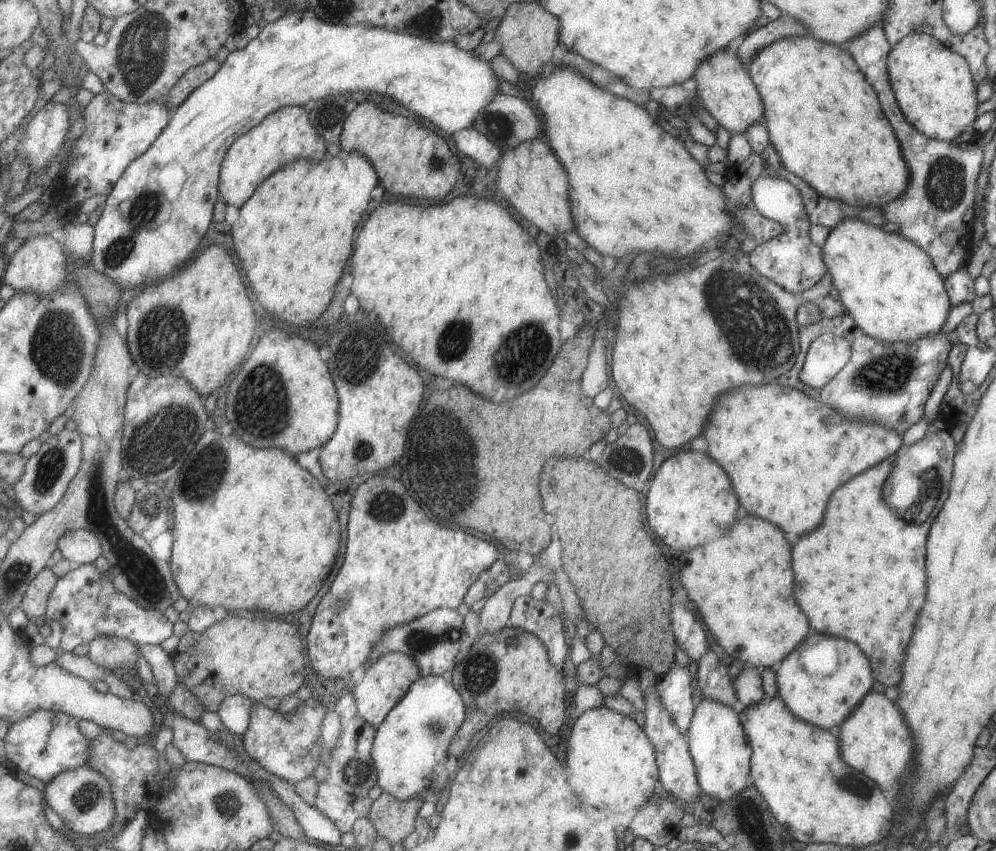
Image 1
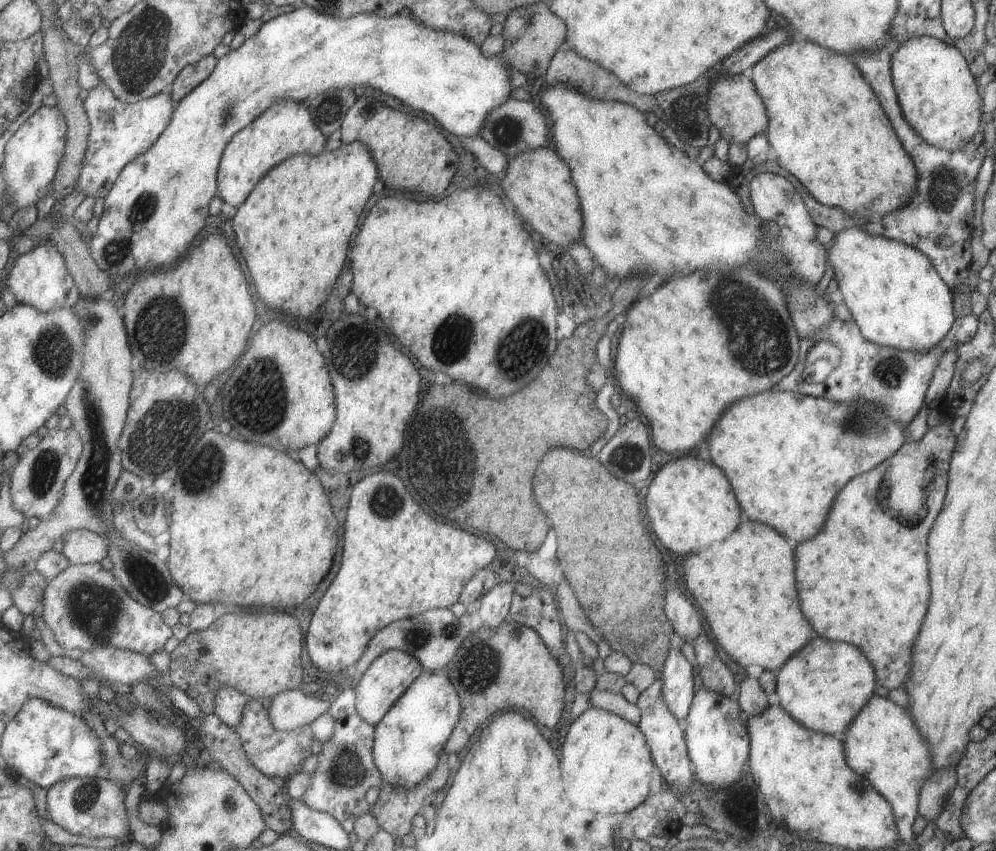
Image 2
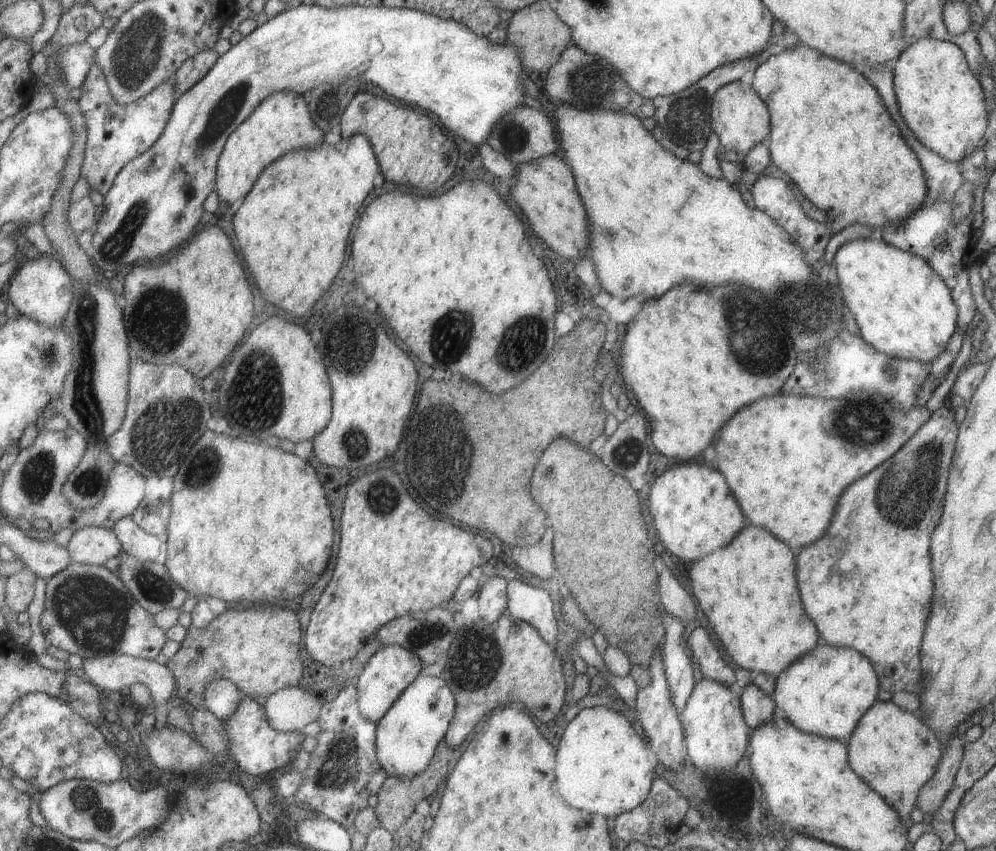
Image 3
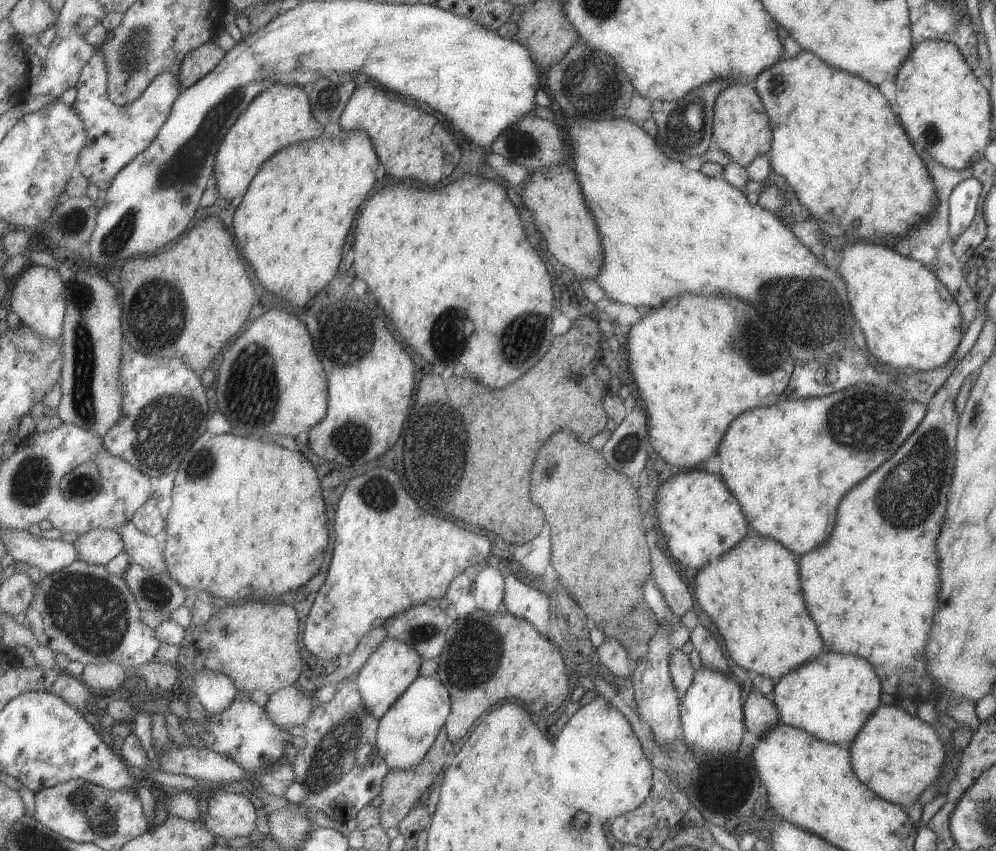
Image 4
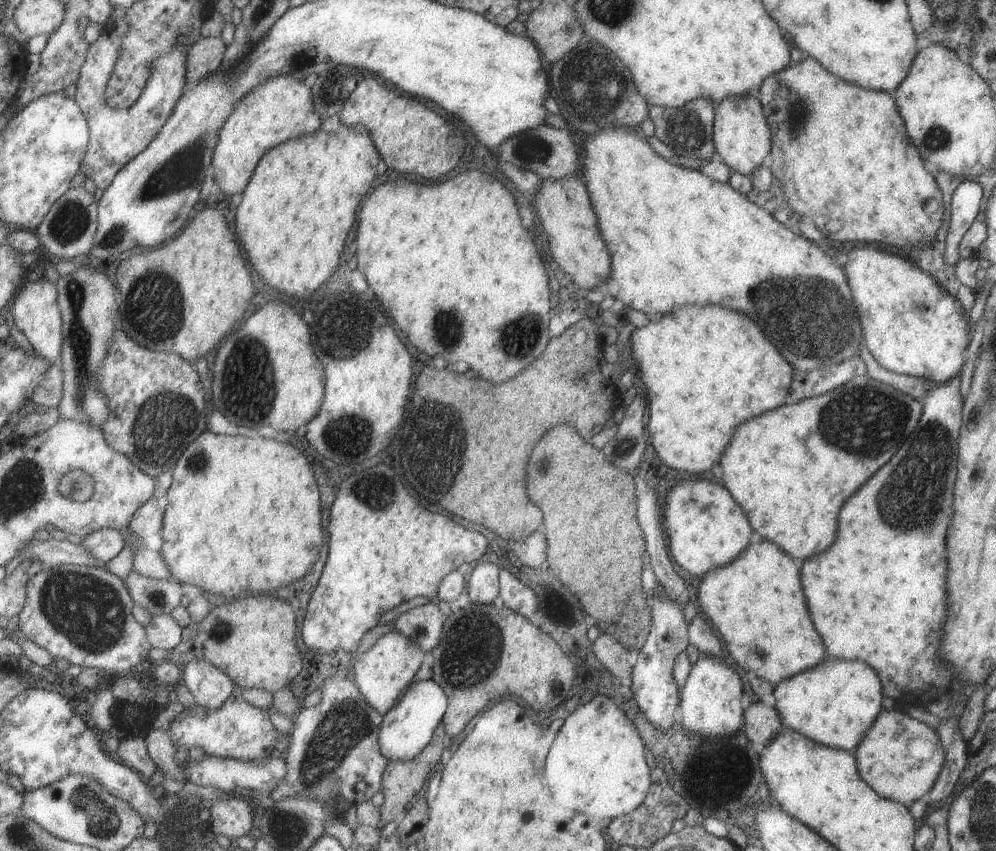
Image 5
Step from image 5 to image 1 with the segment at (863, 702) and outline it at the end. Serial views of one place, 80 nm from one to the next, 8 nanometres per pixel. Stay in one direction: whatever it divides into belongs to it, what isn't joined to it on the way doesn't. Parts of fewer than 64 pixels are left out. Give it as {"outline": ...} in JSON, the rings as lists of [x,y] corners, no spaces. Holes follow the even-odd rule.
{"outline":[[[809,628],[807,638],[801,640],[797,644],[797,648],[793,648],[773,669],[776,676],[777,694],[798,719],[811,723],[814,727],[836,732],[841,721],[871,690],[874,680],[871,676],[869,661],[857,644],[853,641],[847,642],[847,640],[841,640],[841,638],[825,636],[825,634],[813,632],[813,630],[814,628]]]}

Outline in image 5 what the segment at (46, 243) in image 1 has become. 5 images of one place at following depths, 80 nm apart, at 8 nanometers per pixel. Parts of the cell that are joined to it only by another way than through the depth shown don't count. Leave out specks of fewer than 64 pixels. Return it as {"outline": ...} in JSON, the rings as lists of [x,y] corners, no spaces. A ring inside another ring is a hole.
{"outline":[[[39,277],[32,283],[27,279],[24,287],[18,292],[10,305],[10,311],[17,328],[29,340],[35,353],[43,355],[50,363],[59,362],[64,351],[64,316],[60,307],[60,296],[57,283]]]}

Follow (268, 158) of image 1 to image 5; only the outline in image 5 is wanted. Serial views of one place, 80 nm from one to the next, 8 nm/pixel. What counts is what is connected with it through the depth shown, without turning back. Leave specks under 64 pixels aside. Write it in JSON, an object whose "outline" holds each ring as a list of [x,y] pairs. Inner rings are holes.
{"outline":[[[281,75],[255,87],[237,105],[237,110],[220,132],[212,174],[217,189],[229,196],[243,196],[261,159],[272,148],[305,134],[315,134],[321,130],[321,124],[323,121],[314,105],[311,82]]]}

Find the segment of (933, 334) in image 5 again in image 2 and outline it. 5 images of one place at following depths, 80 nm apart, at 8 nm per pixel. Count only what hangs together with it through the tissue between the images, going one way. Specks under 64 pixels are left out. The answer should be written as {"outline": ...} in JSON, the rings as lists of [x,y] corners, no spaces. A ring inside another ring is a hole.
{"outline":[[[850,226],[833,235],[826,248],[826,259],[833,268],[833,278],[838,283],[844,305],[863,338],[881,346],[924,351],[954,329],[957,319],[952,307],[951,290],[941,280],[928,256],[917,247],[891,240],[885,235],[875,236],[860,226]]]}

